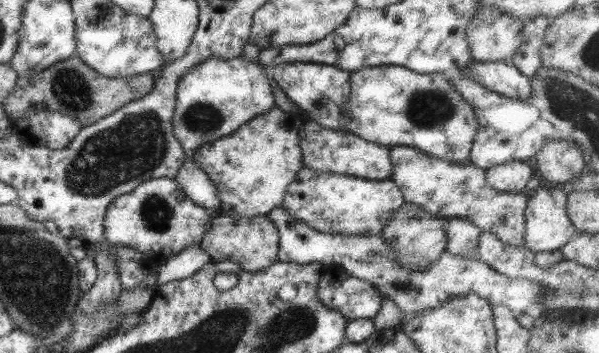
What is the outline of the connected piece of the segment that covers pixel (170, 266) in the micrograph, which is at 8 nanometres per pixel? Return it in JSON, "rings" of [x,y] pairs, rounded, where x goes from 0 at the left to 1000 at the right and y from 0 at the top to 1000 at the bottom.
{"rings":[[[336,691],[314,694],[302,717],[284,722],[270,739],[265,759],[262,802],[272,807],[282,796],[304,793],[319,785],[332,762],[359,739],[337,705]]]}

